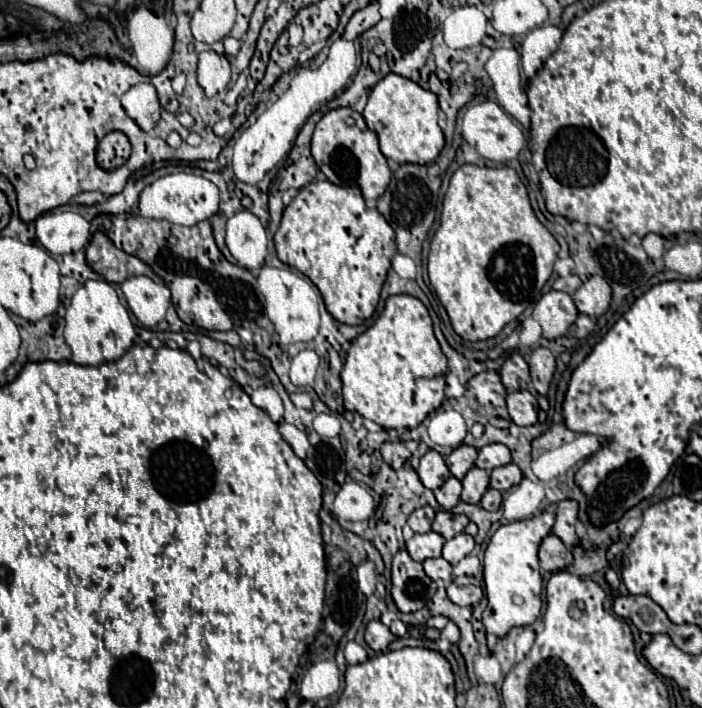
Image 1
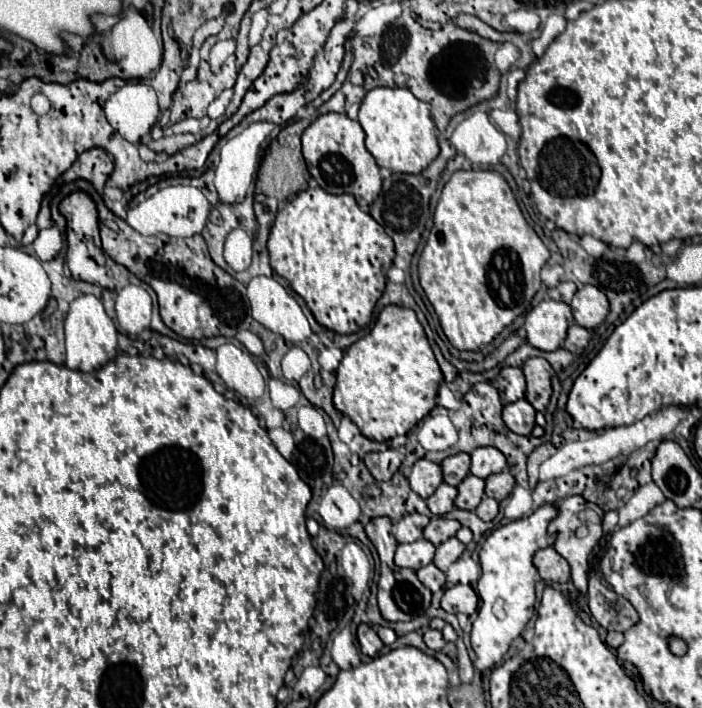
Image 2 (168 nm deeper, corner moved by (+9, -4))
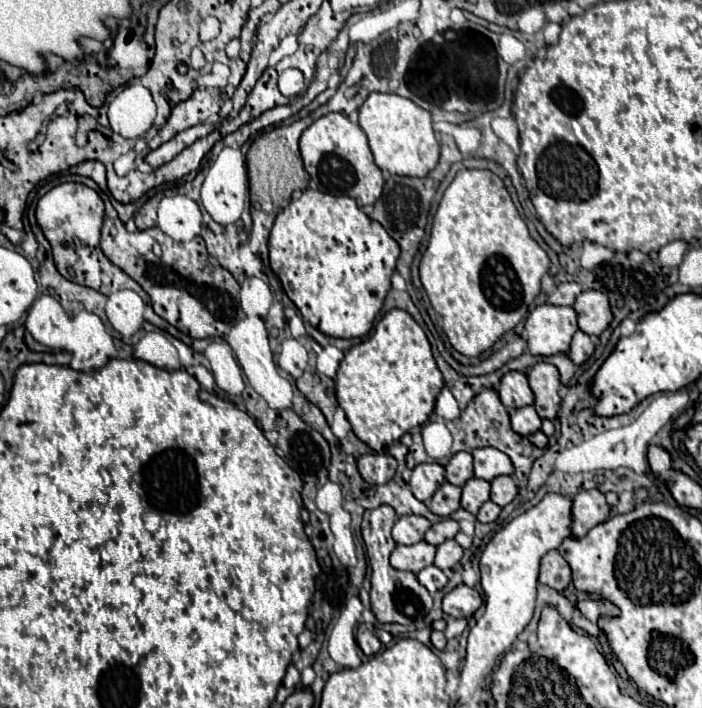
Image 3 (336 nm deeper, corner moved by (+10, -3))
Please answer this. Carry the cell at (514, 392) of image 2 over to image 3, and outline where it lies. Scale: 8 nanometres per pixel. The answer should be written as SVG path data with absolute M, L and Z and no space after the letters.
M508 371L502 377L502 385L500 385L498 393L508 411L534 403L534 393L528 385L528 379L524 373L518 373L518 371Z

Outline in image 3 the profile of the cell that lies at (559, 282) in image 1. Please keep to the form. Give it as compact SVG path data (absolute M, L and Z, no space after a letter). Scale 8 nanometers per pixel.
M562 283L562 285L558 285L556 291L548 297L548 303L552 303L552 305L572 305L578 293L580 293L578 283Z

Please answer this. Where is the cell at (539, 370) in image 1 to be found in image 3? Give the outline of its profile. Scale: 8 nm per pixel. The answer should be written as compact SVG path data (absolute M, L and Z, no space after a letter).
M536 363L530 371L528 371L528 381L530 387L534 391L534 409L542 419L550 419L554 421L560 409L560 397L558 397L558 389L560 389L560 373L554 365L550 363Z

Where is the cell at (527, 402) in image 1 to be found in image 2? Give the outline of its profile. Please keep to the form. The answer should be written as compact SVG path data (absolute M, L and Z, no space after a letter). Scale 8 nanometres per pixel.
M521 398L503 406L503 422L511 432L529 436L535 426L535 410L525 398Z

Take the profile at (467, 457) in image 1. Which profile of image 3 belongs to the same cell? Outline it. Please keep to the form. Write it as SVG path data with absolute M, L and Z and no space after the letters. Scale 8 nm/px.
M466 451L456 453L450 463L446 465L446 481L452 485L462 487L470 477L474 475L472 471L472 455Z

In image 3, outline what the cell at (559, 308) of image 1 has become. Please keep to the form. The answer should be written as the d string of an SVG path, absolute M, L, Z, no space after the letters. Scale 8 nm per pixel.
M540 305L526 319L528 351L532 355L566 353L572 335L578 331L576 311L572 307Z

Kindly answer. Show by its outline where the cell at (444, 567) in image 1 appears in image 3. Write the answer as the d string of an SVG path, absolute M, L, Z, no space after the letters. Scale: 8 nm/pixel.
M434 565L422 569L422 571L418 573L418 581L430 591L430 595L434 595L436 591L440 591L440 589L448 583L446 575L444 575L438 567L434 567Z

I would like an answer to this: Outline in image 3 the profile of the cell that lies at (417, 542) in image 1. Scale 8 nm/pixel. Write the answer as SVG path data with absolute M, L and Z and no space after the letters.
M420 541L416 545L396 545L396 549L390 557L390 565L400 571L418 573L424 567L432 565L434 553L436 553L436 547L426 541Z

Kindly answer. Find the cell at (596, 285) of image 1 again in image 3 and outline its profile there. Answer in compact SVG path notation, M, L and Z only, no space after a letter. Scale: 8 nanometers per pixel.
M582 291L576 297L574 309L578 313L580 331L586 335L600 335L612 321L612 309L608 297L600 291Z

